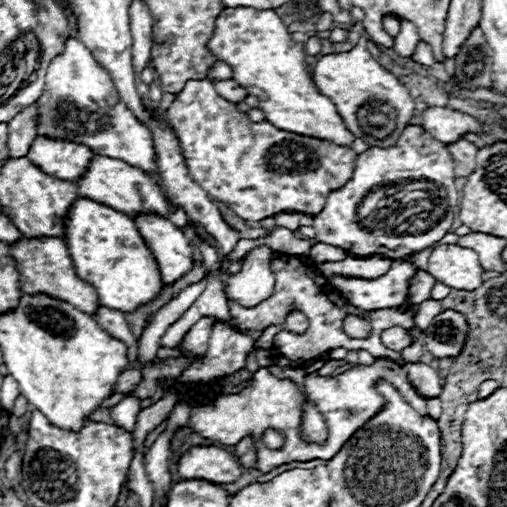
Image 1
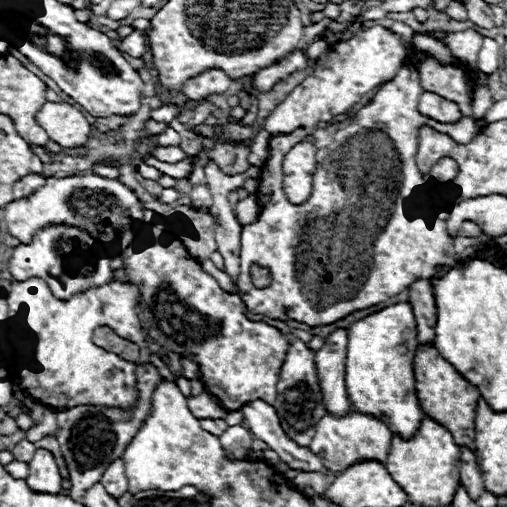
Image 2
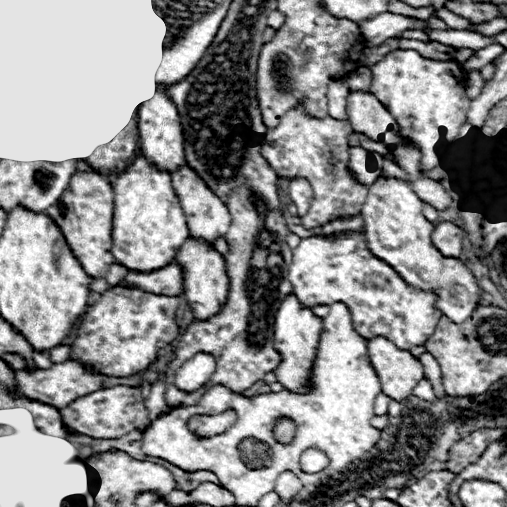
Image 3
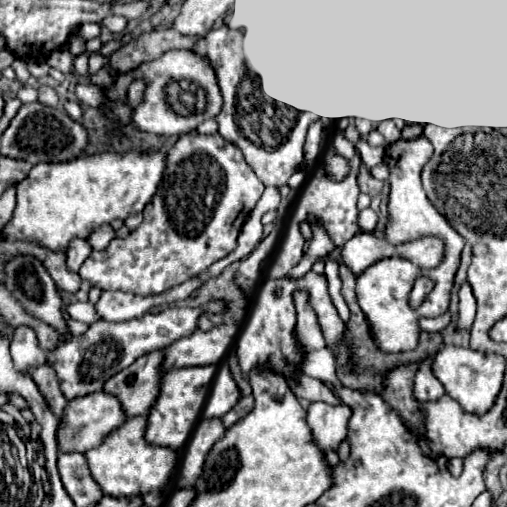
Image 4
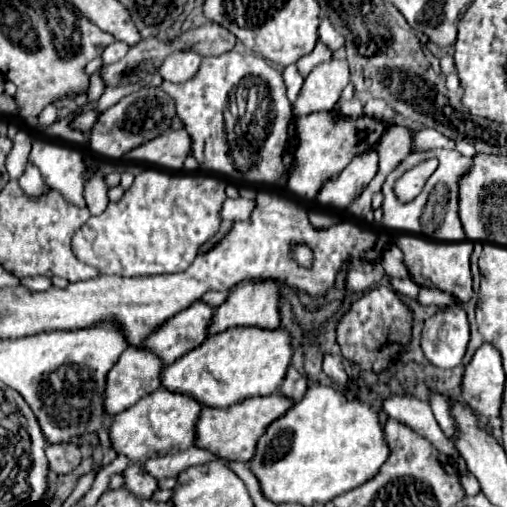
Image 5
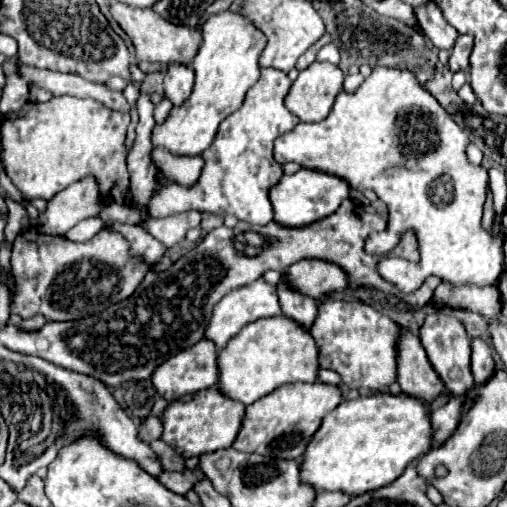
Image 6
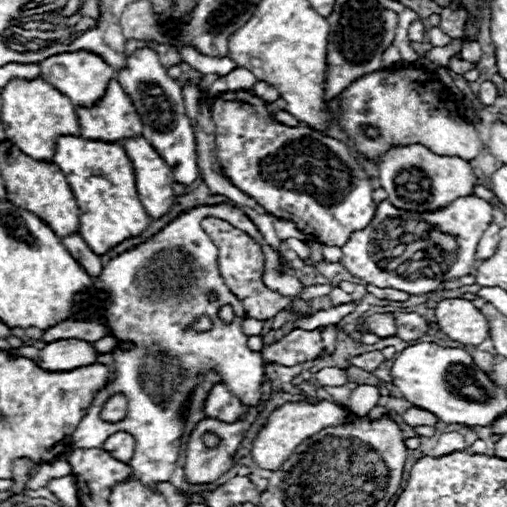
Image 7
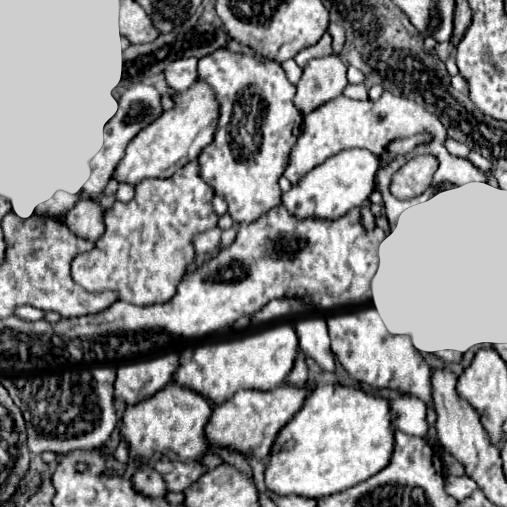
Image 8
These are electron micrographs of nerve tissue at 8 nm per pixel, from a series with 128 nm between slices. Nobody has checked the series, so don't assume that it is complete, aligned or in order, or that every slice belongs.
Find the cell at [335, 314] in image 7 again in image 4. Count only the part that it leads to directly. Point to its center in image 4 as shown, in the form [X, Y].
[321, 246]

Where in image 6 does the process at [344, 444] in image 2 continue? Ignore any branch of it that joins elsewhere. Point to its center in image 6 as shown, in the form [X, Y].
[259, 300]

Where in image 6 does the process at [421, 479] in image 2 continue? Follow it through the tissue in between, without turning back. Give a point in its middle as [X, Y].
[208, 424]

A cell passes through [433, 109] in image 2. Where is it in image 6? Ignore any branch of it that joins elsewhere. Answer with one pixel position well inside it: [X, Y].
[444, 338]

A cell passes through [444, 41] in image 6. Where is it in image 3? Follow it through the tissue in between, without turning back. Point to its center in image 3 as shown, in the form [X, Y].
[427, 497]

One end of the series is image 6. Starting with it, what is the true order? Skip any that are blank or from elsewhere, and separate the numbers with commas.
6, 3, 8, 5, 1, 4, 7, 2

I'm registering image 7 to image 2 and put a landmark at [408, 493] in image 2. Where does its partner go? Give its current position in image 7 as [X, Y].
[38, 67]

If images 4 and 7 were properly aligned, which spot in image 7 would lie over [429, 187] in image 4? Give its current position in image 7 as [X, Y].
[325, 436]

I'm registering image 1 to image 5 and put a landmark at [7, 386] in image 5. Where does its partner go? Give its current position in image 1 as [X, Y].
[40, 60]

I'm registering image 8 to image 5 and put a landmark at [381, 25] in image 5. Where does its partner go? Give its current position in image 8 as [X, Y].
[384, 18]

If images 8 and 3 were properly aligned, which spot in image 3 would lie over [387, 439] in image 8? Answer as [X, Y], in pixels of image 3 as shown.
[25, 319]

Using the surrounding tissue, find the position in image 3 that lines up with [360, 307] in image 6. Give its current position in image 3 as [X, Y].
[169, 338]

